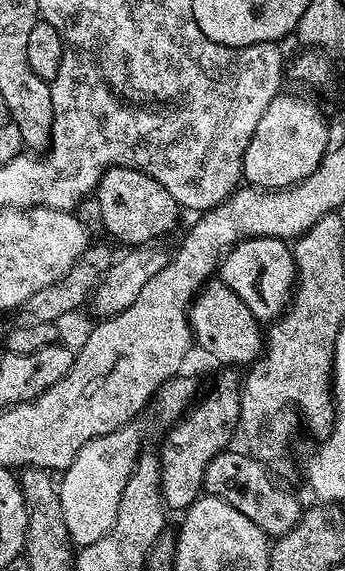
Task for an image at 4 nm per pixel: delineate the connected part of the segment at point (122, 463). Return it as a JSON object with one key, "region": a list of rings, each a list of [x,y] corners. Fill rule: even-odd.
{"region":[[[130,423],[91,439],[60,474],[63,523],[67,523],[69,540],[74,546],[95,543],[113,529],[115,515],[119,515],[119,499],[123,499],[123,487],[127,487],[127,479],[131,479],[131,471],[142,452],[141,429],[137,423]]]}

